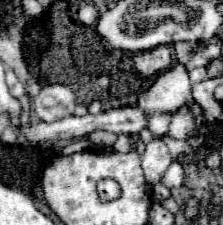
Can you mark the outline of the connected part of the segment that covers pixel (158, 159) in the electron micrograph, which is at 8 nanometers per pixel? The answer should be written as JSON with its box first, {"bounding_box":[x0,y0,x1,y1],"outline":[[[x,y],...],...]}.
{"bounding_box":[141,137,171,183],"outline":[[[153,137],[147,143],[147,149],[141,157],[141,165],[143,165],[145,179],[149,183],[159,183],[161,173],[165,173],[165,169],[171,165],[171,153],[161,137]]]}

